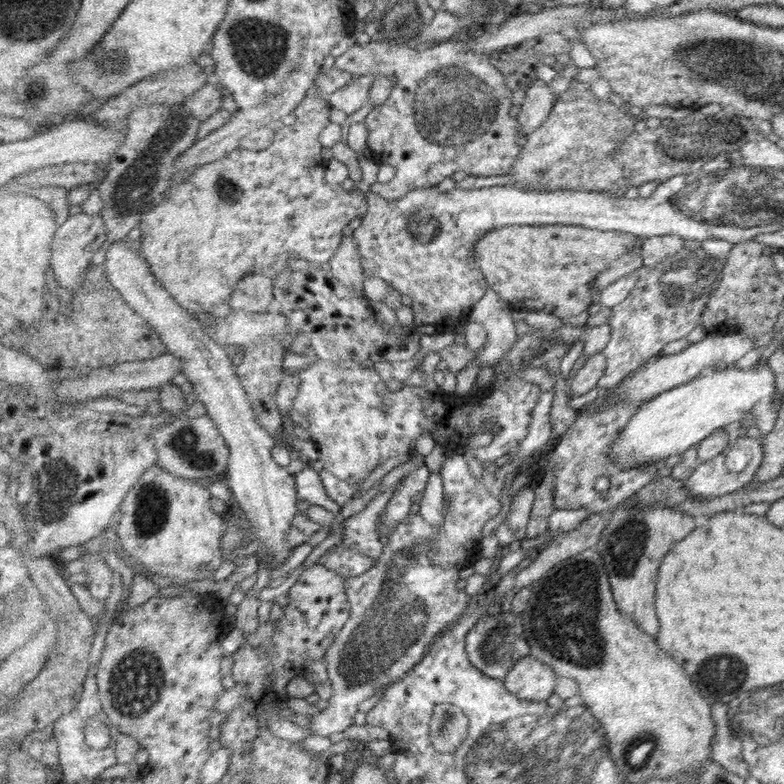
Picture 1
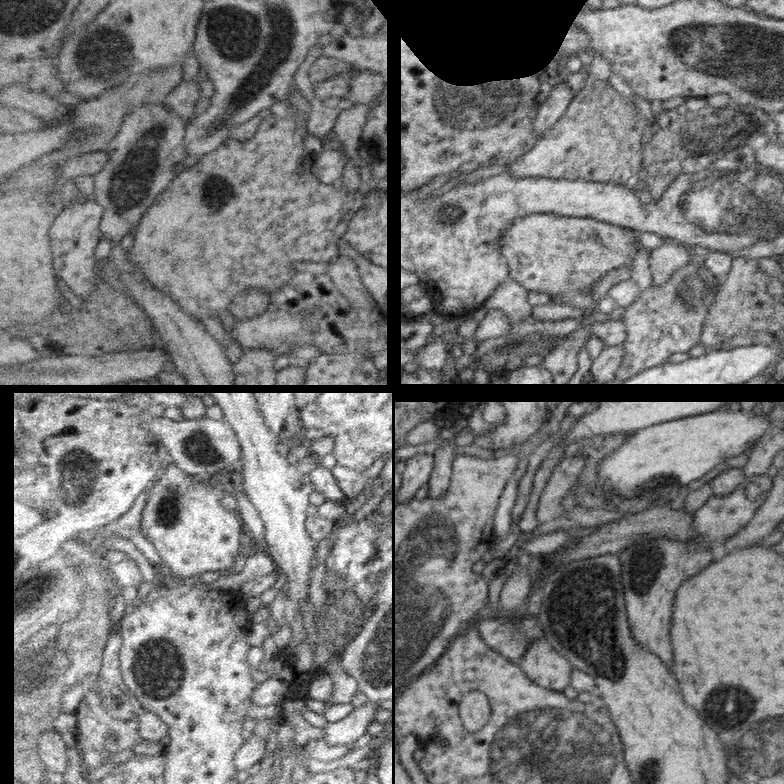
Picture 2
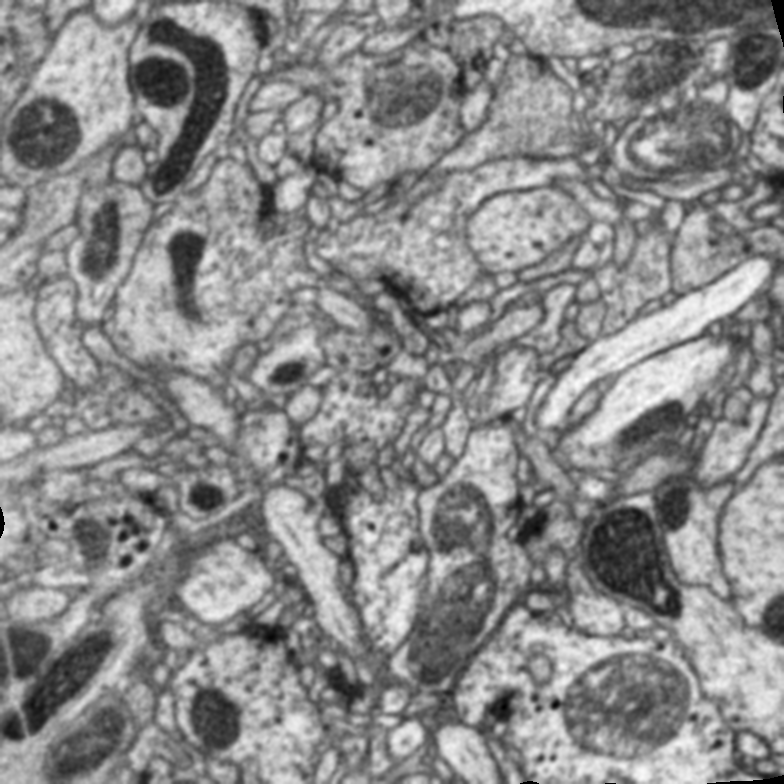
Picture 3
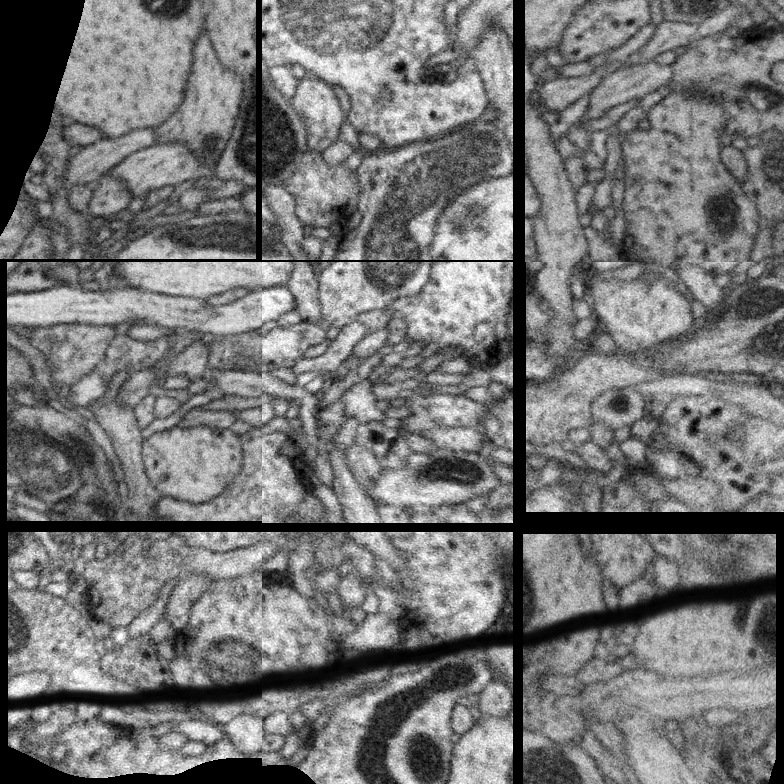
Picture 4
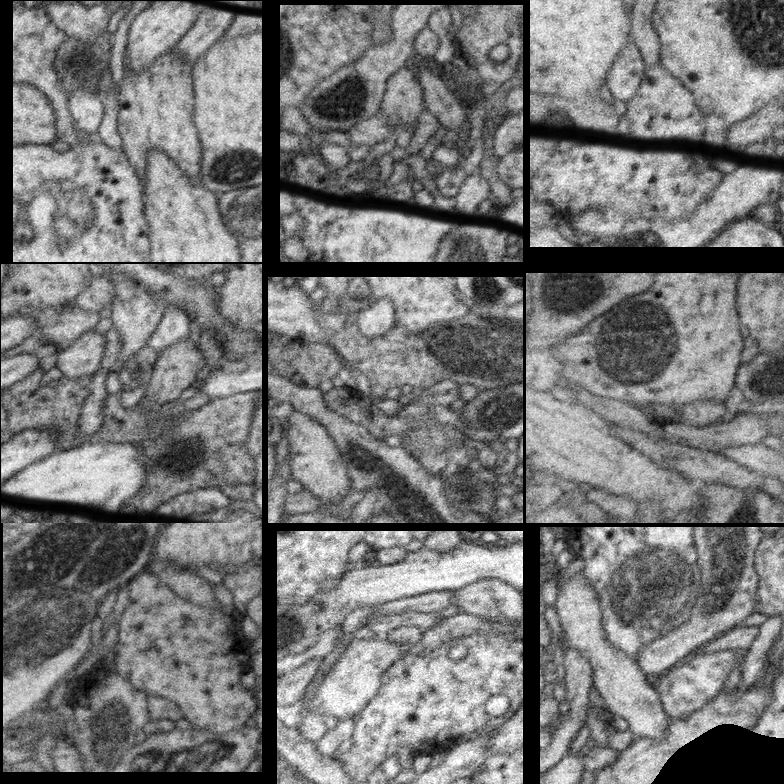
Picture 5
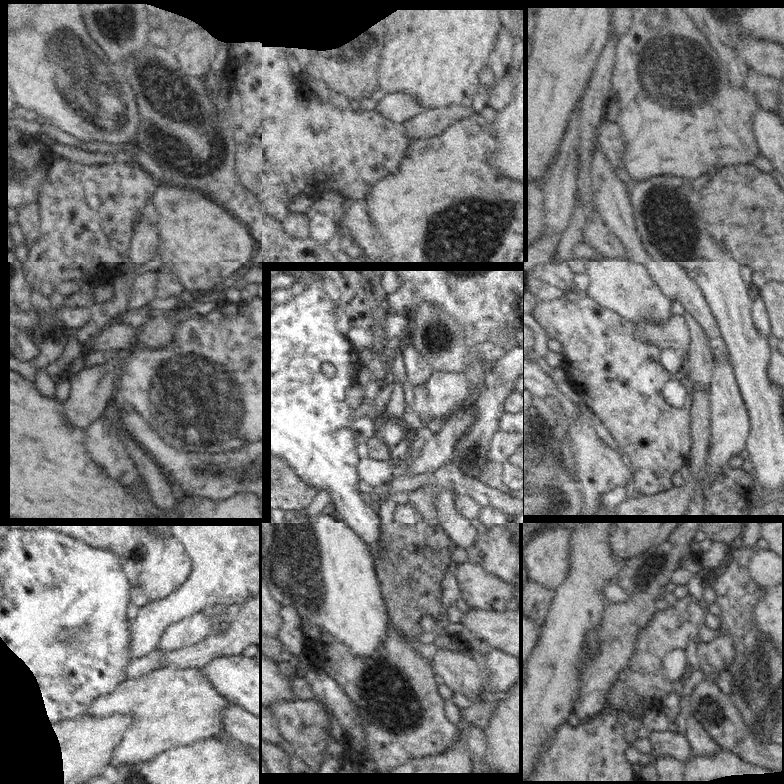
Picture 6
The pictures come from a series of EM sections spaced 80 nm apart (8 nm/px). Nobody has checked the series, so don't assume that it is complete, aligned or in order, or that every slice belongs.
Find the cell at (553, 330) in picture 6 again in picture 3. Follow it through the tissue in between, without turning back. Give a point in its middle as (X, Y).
(400, 112)

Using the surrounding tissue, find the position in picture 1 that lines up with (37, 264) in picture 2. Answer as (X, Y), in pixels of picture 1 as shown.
(38, 273)

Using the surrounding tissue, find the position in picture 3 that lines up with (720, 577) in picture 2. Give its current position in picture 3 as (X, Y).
(748, 490)

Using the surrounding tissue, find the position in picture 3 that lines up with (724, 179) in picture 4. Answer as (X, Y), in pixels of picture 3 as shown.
(229, 751)

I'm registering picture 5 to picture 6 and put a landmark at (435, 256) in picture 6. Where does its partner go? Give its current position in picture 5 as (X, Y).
(782, 67)

